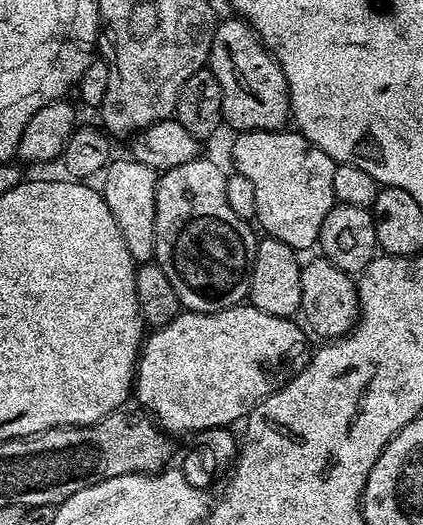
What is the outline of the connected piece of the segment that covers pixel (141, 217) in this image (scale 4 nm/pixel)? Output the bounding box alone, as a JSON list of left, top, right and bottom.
[101,159,159,263]

